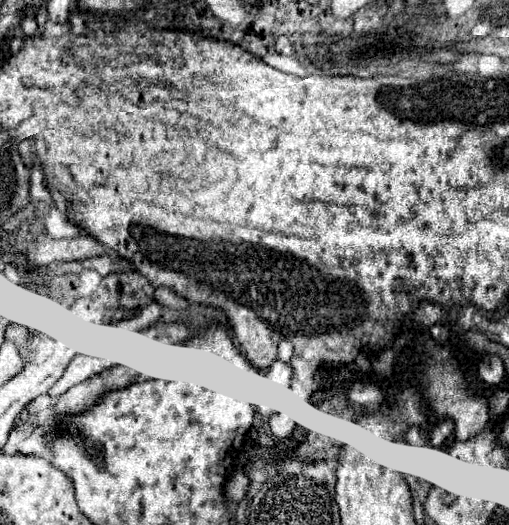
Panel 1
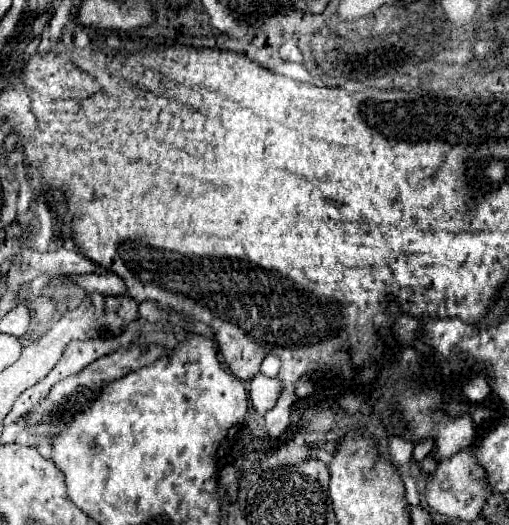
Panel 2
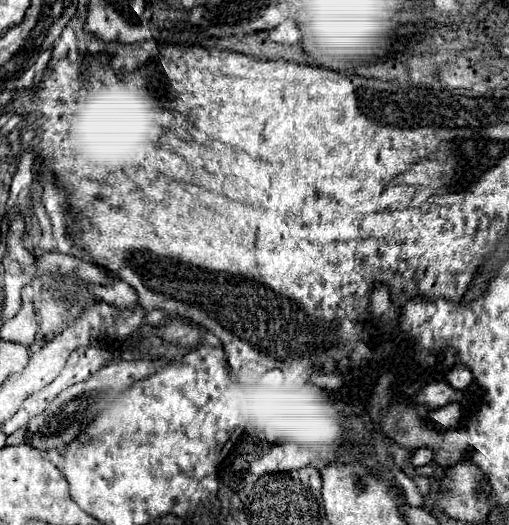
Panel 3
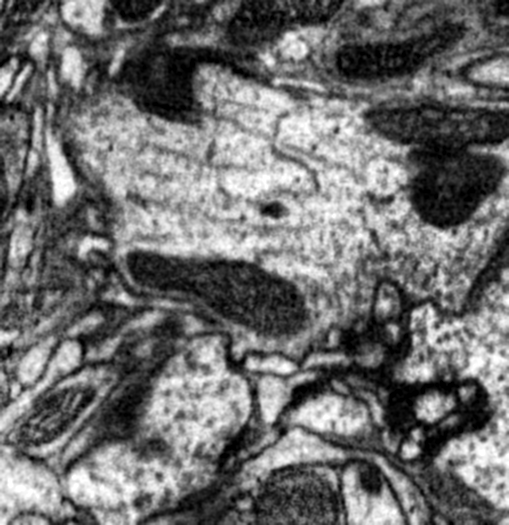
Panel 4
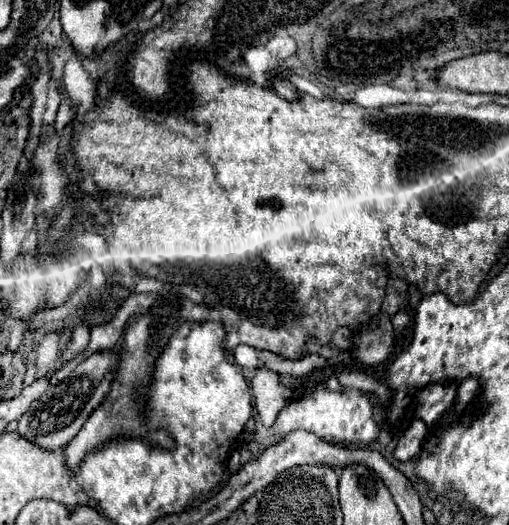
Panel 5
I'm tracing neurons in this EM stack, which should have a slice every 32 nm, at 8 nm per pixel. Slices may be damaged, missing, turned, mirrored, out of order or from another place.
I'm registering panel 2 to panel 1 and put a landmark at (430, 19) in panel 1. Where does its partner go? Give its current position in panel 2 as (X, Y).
(433, 32)

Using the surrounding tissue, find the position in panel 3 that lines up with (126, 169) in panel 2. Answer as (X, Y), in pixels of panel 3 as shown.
(133, 176)

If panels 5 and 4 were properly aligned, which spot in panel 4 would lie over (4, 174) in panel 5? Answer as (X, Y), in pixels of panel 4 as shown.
(14, 164)

